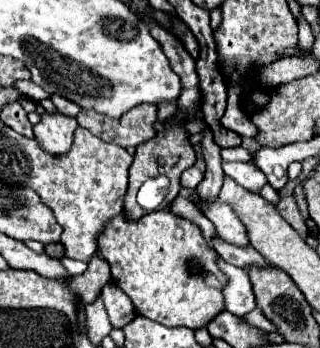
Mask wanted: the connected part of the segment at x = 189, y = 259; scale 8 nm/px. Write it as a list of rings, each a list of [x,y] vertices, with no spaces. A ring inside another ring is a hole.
[[[159,209],[143,215],[141,219],[129,219],[123,211],[113,217],[113,221],[105,223],[105,231],[97,237],[97,255],[103,257],[111,267],[113,283],[123,289],[123,293],[131,299],[135,313],[157,321],[167,327],[189,327],[201,329],[205,327],[217,313],[225,311],[225,275],[217,269],[217,251],[209,241],[201,235],[201,229],[189,219],[177,217],[167,209]],[[213,275],[213,285],[207,283],[207,277]]]

